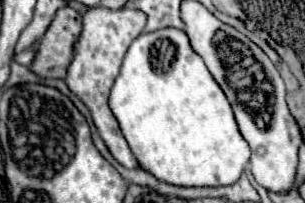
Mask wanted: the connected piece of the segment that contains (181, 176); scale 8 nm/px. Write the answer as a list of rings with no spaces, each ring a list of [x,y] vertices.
[[[162,28],[158,32],[142,32],[130,44],[120,76],[112,86],[110,108],[140,166],[168,184],[228,186],[240,178],[250,158],[250,148],[238,130],[226,94],[208,72],[204,60],[190,48],[190,40],[184,30]]]

